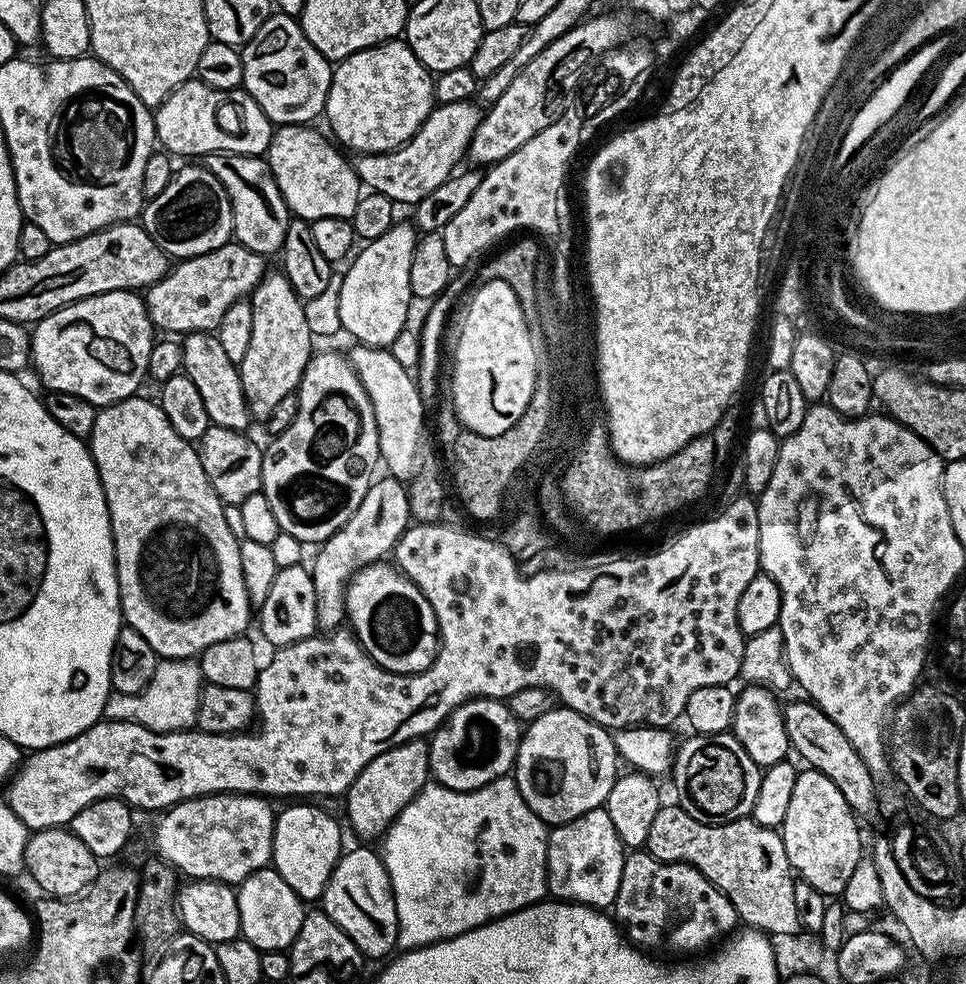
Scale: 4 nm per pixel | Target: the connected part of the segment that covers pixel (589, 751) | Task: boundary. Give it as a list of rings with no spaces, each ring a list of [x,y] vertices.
[[[563,706],[527,721],[514,765],[514,779],[526,806],[549,826],[565,824],[607,805],[618,775],[613,733]]]

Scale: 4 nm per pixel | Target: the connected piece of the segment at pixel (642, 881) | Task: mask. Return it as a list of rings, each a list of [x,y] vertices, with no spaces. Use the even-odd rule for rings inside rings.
[[[632,850],[625,855],[614,916],[617,921],[625,920],[626,923],[637,924],[640,928],[661,928],[664,932],[652,932],[648,940],[654,947],[665,948],[668,952],[700,952],[707,944],[715,945],[721,938],[727,937],[737,927],[735,924],[738,924],[732,903],[697,868],[688,864],[662,862],[647,850]]]

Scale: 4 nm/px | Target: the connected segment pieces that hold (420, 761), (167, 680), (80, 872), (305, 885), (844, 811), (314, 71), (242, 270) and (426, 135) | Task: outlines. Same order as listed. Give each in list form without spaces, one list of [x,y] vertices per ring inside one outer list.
[[[417,738],[378,754],[378,758],[366,765],[347,790],[349,826],[364,839],[361,841],[379,841],[396,821],[401,810],[420,793],[429,780],[427,739]]]
[[[161,659],[154,670],[154,678],[150,678],[139,696],[109,696],[104,707],[104,716],[110,720],[128,720],[132,724],[141,724],[152,732],[186,732],[196,723],[196,715],[200,709],[200,689],[205,683],[199,663],[195,659]]]
[[[64,826],[41,828],[33,831],[26,842],[24,860],[26,872],[32,875],[33,882],[44,891],[41,893],[47,894],[52,898],[71,898],[87,892],[102,871],[101,865],[98,866],[96,864],[99,864],[96,855],[73,832]]]
[[[292,802],[289,808],[279,809],[276,812],[276,825],[274,826],[274,842],[272,843],[271,867],[298,894],[301,900],[311,902],[319,901],[326,890],[326,882],[330,882],[330,874],[342,855],[340,848],[340,824],[328,812],[315,808],[312,802]]]
[[[810,767],[797,771],[786,818],[778,829],[786,846],[788,867],[825,898],[843,897],[846,882],[850,882],[862,858],[859,823],[846,798],[842,798],[842,790],[826,774]]]
[[[269,14],[266,22],[258,26],[258,34],[243,45],[242,58],[243,91],[258,102],[273,125],[311,125],[312,119],[323,113],[332,81],[333,65],[314,46],[302,30],[295,16]]]
[[[229,242],[218,246],[218,250],[210,250],[206,254],[189,256],[181,259],[180,264],[173,267],[158,282],[154,282],[143,293],[144,305],[148,308],[148,317],[152,319],[153,329],[162,331],[164,334],[187,334],[190,332],[212,332],[219,329],[222,318],[234,302],[251,297],[252,291],[259,286],[260,281],[266,275],[265,257],[251,252],[246,246]]]
[[[472,100],[437,104],[424,125],[401,148],[394,152],[357,155],[354,160],[356,176],[365,189],[386,194],[386,198],[397,205],[414,206],[461,167],[460,159],[467,157],[474,130],[478,130],[481,119],[481,105]]]

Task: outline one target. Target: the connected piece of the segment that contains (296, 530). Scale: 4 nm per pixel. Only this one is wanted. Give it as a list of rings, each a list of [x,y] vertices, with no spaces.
[[[317,351],[309,360],[295,393],[298,410],[294,422],[282,435],[271,441],[272,445],[264,448],[260,487],[266,502],[270,502],[274,518],[278,518],[280,531],[293,535],[304,546],[323,544],[348,521],[350,514],[358,510],[362,498],[366,498],[366,490],[374,479],[372,471],[376,464],[381,463],[374,406],[369,403],[363,405],[364,424],[360,424],[359,414],[344,396],[364,396],[364,387],[352,369],[351,359],[336,352]]]

